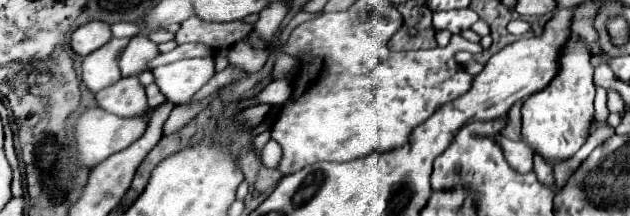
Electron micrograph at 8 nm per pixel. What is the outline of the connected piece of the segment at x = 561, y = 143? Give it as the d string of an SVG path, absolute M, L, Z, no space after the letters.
M571 35L567 43L563 45L563 51L559 51L559 75L551 79L551 83L531 95L523 103L523 141L537 153L541 153L547 159L569 159L573 157L581 145L587 141L591 119L593 119L593 97L595 97L595 85L593 85L593 65L591 65L591 53L583 37Z

